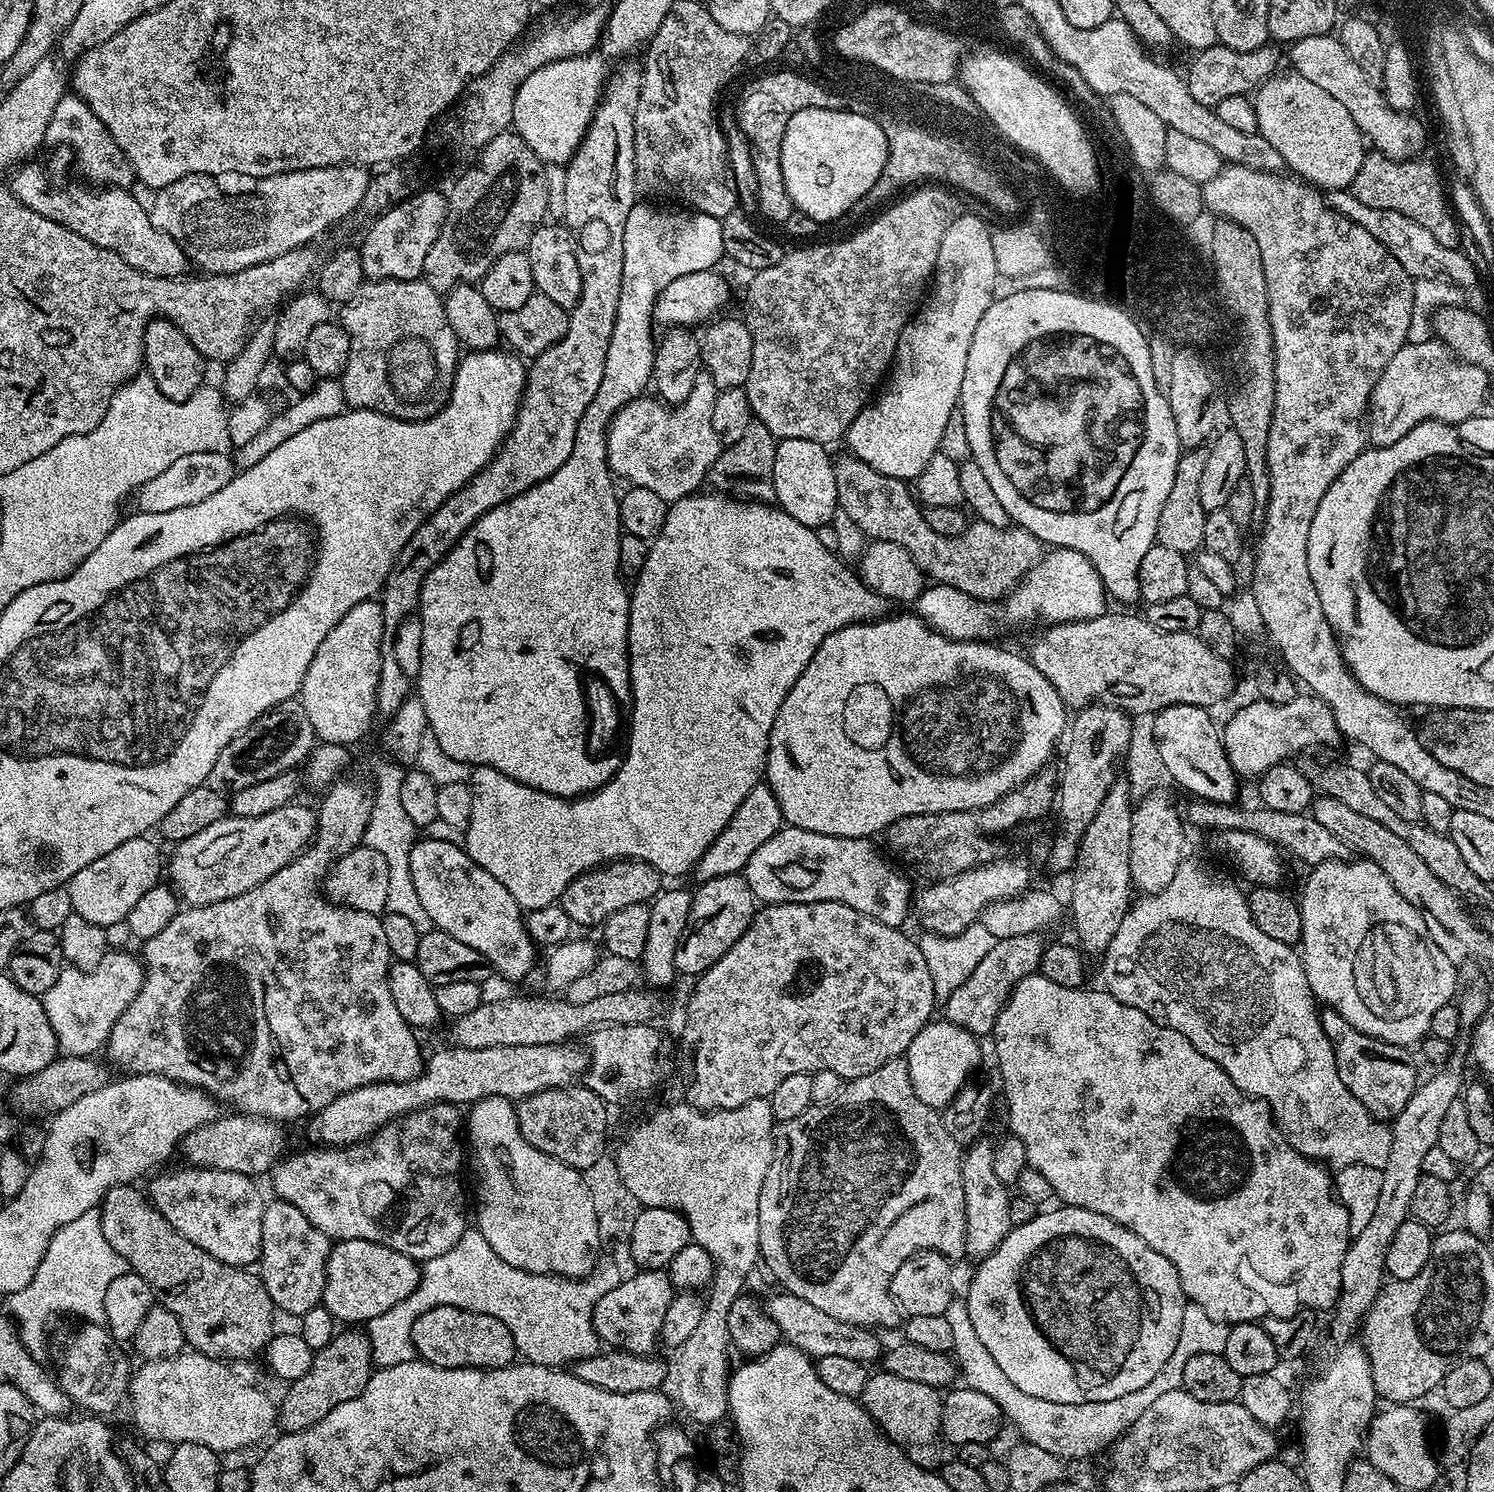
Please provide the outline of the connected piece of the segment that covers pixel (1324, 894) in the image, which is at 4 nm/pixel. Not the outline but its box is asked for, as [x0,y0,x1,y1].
[1298,858,1457,1046]

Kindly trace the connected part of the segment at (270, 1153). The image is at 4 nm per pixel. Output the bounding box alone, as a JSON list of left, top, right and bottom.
[182,1114,285,1178]

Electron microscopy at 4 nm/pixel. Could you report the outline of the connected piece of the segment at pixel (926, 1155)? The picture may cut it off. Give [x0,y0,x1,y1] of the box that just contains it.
[758,1058,966,1330]

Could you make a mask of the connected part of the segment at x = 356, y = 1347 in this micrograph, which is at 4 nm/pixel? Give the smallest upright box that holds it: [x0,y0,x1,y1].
[278,1331,374,1432]

